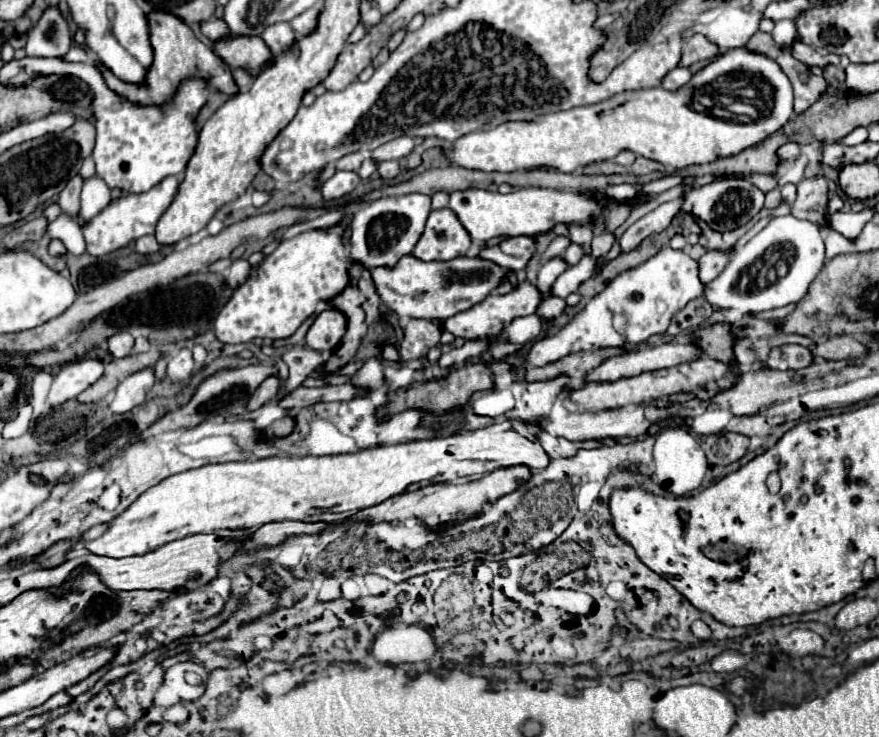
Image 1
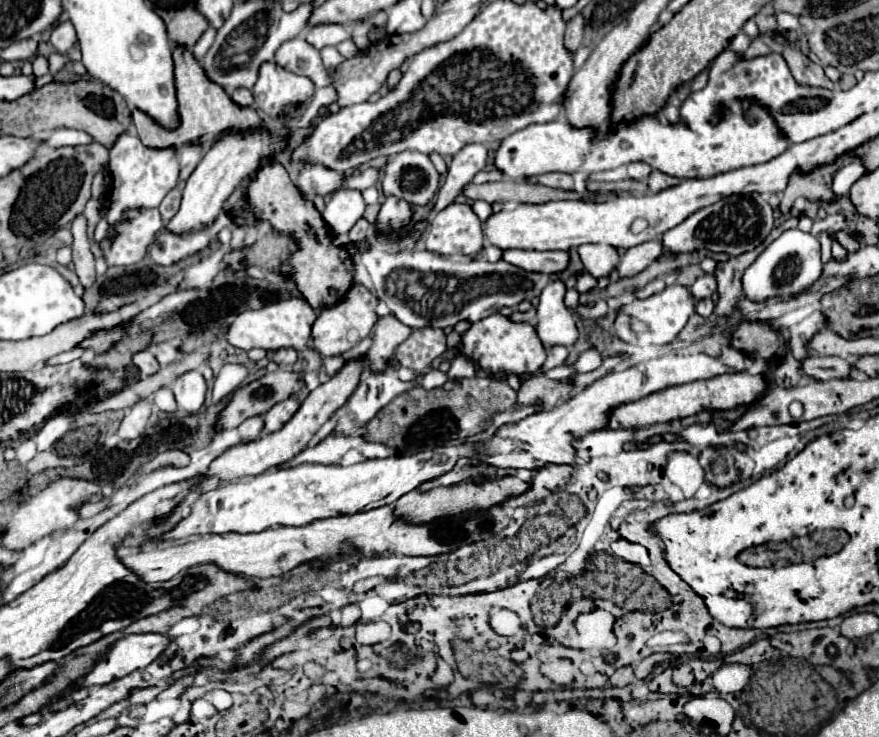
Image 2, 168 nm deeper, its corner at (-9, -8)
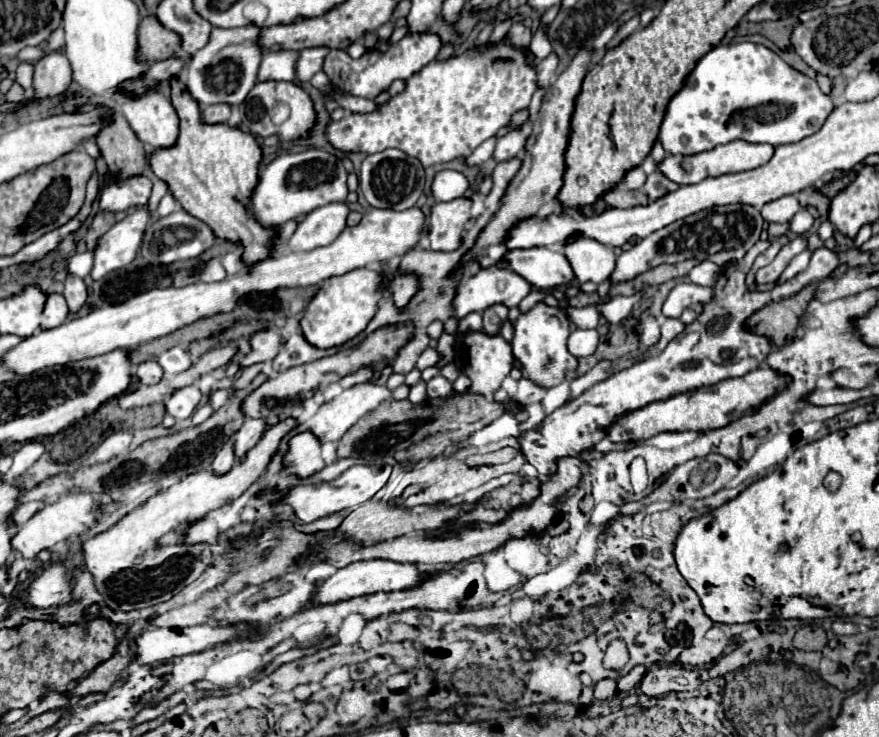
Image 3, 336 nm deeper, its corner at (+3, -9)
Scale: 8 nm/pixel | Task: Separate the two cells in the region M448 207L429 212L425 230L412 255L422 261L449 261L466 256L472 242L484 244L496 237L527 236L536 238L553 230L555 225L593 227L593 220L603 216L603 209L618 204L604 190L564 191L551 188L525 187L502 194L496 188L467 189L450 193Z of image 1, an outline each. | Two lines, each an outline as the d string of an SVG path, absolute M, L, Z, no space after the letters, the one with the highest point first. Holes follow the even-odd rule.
M525 187L502 194L496 188L481 190L467 189L450 193L448 207L467 229L472 242L484 244L496 237L527 236L536 238L541 233L553 230L555 225L593 227L593 220L603 216L603 209L618 204L604 190L564 191L551 188Z
M443 207L429 212L425 230L417 244L415 244L412 255L422 261L454 260L455 257L466 256L471 243L472 237L467 229L463 228L459 217L456 217L455 212L452 212L449 207Z

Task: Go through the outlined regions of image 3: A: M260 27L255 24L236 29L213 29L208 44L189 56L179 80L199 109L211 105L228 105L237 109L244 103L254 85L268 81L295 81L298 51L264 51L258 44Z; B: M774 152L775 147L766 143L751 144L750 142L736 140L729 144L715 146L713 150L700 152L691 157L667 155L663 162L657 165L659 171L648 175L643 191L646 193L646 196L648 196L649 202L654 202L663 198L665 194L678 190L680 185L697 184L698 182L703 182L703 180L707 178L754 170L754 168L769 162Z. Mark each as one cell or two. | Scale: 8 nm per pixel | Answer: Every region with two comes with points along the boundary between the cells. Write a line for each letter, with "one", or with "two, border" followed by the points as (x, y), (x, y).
A: two, border (265, 52), (261, 55), (256, 71), (257, 82)
B: two, border (658, 171), (661, 171), (679, 185)

